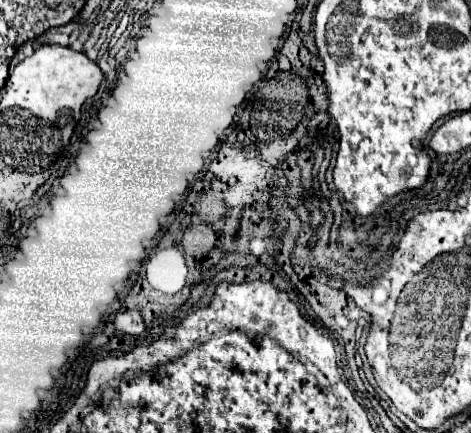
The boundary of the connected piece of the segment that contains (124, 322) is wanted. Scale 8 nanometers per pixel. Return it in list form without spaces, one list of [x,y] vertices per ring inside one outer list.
[[[126,310],[120,312],[114,320],[116,328],[124,334],[142,334],[146,330],[146,322],[138,310]]]

